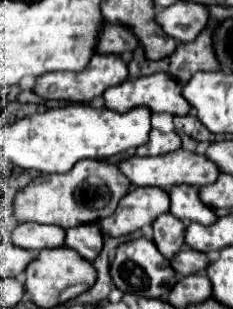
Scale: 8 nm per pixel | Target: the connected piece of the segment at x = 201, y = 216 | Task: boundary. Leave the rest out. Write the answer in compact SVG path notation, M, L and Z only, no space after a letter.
M176 185L168 189L168 195L170 195L170 213L180 221L198 221L204 225L212 225L216 221L212 209L200 201L198 187Z

